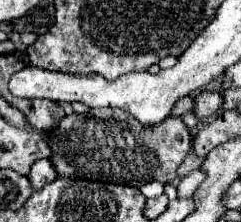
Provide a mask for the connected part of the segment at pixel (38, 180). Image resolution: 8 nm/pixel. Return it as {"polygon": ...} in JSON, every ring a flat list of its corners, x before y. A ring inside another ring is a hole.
{"polygon":[[39,159,39,161,35,161,31,165,31,171,29,171,27,177,29,177,33,189,41,189,47,183,51,183,57,177,57,173,55,173,55,169,53,169,49,159]]}

